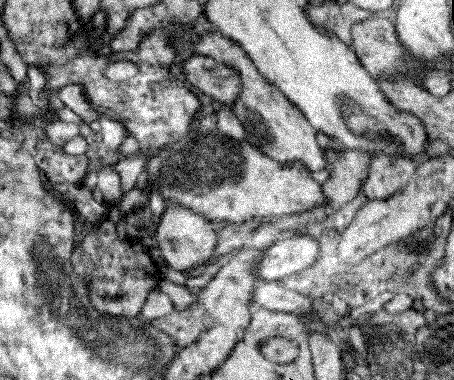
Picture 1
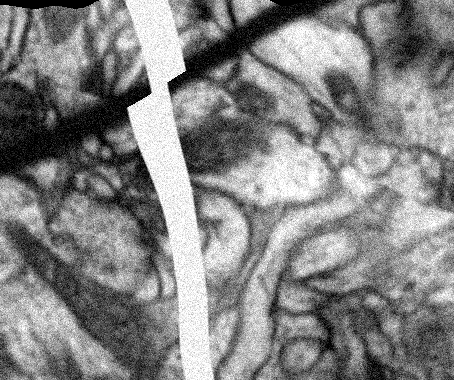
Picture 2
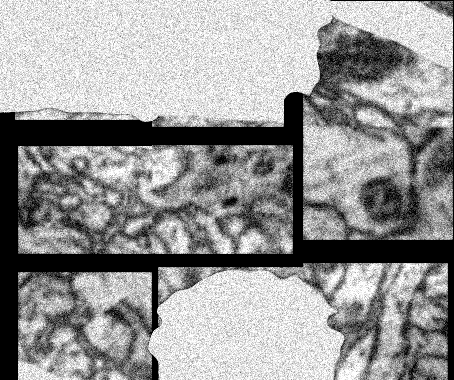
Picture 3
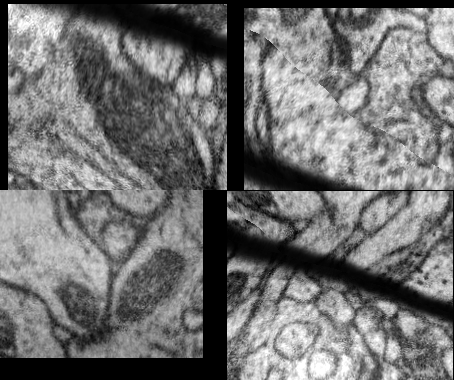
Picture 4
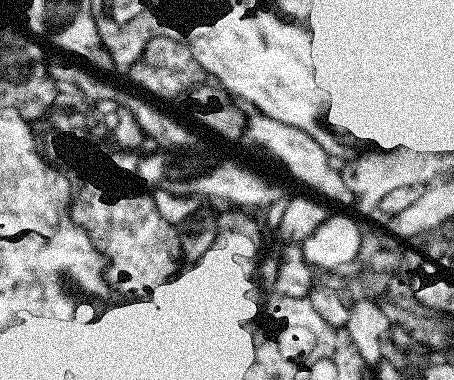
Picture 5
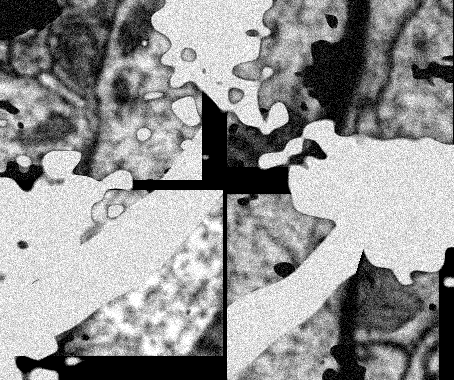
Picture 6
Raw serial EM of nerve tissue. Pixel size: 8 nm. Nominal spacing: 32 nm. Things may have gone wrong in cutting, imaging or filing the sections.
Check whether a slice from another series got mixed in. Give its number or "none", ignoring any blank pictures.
6

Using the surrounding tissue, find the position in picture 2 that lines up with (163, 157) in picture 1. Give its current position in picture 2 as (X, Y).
(138, 162)

